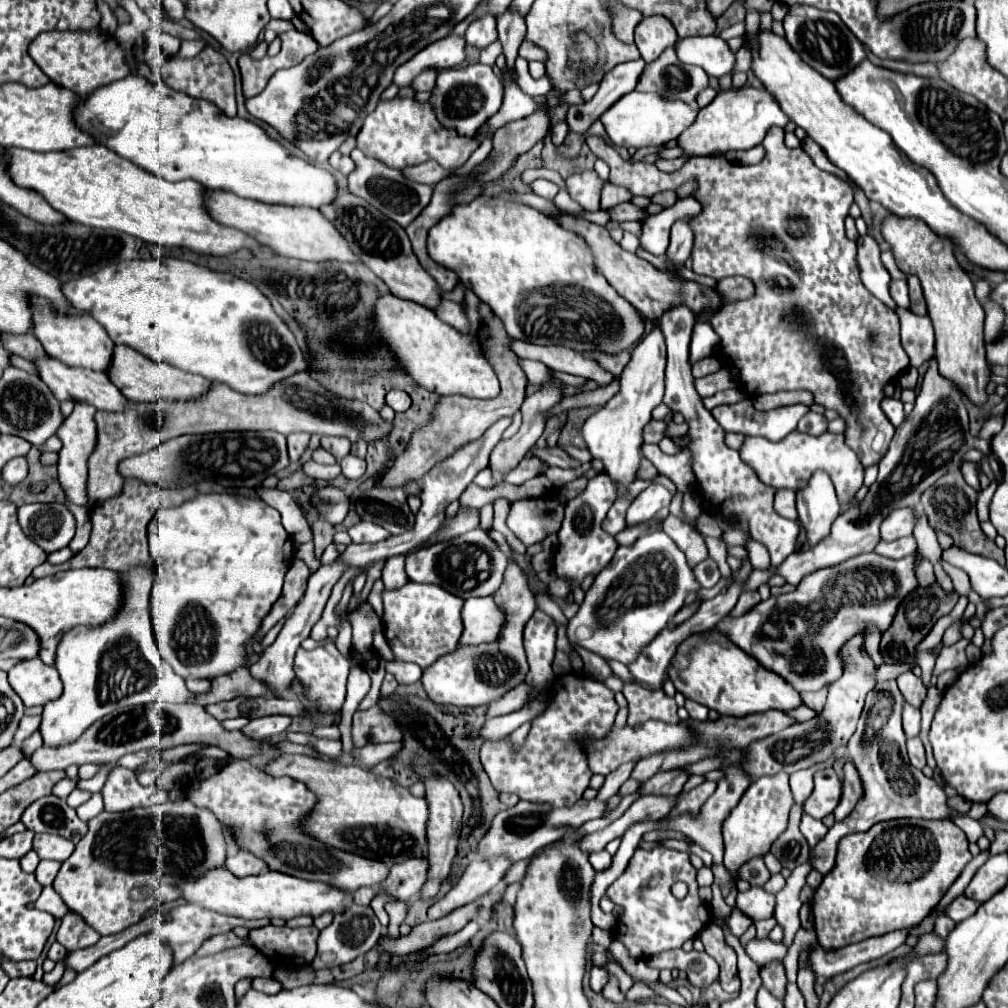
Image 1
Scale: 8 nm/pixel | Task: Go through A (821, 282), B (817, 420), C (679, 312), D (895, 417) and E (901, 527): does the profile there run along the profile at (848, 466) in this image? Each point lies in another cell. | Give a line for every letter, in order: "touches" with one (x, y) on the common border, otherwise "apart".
A: touches (853, 451)
B: touches (810, 434)
C: touches (755, 472)
D: apart
E: apart

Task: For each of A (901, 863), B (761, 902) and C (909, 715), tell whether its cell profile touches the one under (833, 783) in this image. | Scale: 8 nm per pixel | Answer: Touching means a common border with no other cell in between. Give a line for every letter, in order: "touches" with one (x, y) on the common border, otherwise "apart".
A: apart
B: apart
C: apart

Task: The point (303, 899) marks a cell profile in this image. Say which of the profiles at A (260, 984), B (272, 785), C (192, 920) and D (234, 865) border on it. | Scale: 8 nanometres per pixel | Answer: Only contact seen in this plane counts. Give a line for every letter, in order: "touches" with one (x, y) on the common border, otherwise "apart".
A: apart
B: touches (311, 880)
C: touches (223, 914)
D: touches (245, 875)

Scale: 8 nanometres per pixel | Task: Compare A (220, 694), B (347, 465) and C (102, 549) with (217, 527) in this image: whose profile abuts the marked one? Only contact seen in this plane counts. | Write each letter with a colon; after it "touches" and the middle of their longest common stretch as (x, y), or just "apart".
A: touches (228, 672)
B: apart
C: touches (153, 517)

